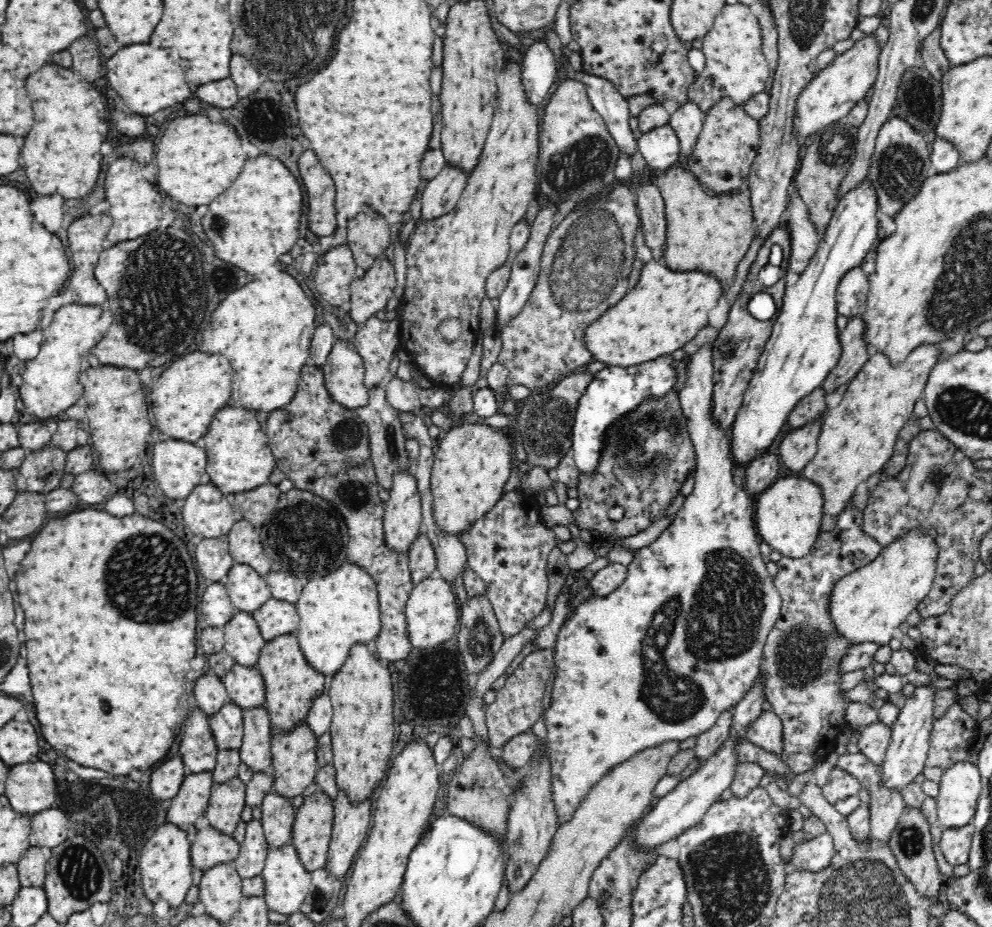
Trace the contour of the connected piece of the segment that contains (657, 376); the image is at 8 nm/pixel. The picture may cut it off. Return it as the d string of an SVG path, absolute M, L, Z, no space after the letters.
M664 355L634 366L618 367L607 365L592 377L586 392L580 397L577 410L573 416L572 446L570 455L581 472L594 476L600 462L600 452L606 444L606 432L609 426L616 424L626 414L635 412L644 400L666 398L670 392L677 392L676 380L678 369L674 366L675 358Z

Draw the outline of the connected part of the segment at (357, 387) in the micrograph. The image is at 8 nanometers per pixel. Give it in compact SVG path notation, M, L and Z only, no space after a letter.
M337 339L320 368L325 387L338 404L354 410L369 404L369 389L363 379L365 366L352 343Z

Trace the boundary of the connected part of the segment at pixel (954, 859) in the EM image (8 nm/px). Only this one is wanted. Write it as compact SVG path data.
M968 823L960 828L948 828L942 833L940 850L952 866L968 862L974 828L973 823Z

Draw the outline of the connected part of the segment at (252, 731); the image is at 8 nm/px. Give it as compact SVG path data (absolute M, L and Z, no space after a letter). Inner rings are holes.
M245 708L243 712L243 742L239 749L241 762L254 772L272 769L271 738L273 728L267 709Z

